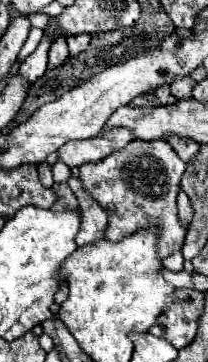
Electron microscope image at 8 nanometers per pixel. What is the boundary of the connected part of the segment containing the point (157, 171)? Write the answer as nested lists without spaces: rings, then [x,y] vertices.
[[[130,141],[120,151],[114,151],[98,163],[86,163],[80,167],[80,179],[84,189],[108,211],[106,239],[118,241],[150,223],[160,223],[160,257],[168,257],[182,247],[186,229],[178,221],[176,195],[180,191],[180,179],[186,171],[186,163],[174,153],[168,141]]]

